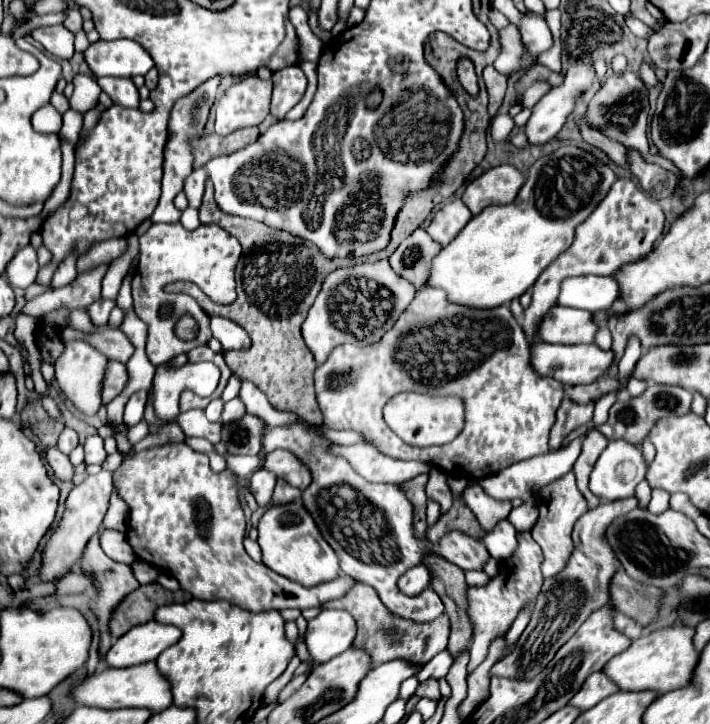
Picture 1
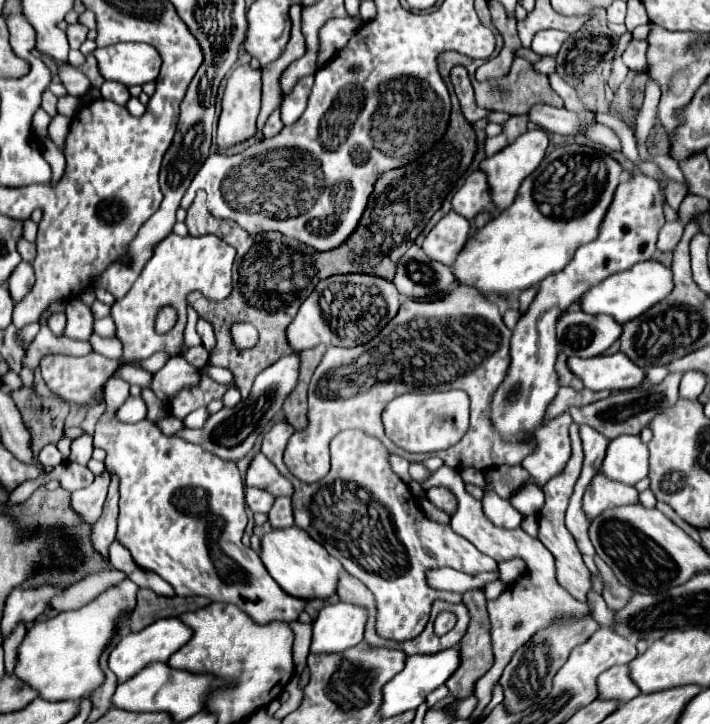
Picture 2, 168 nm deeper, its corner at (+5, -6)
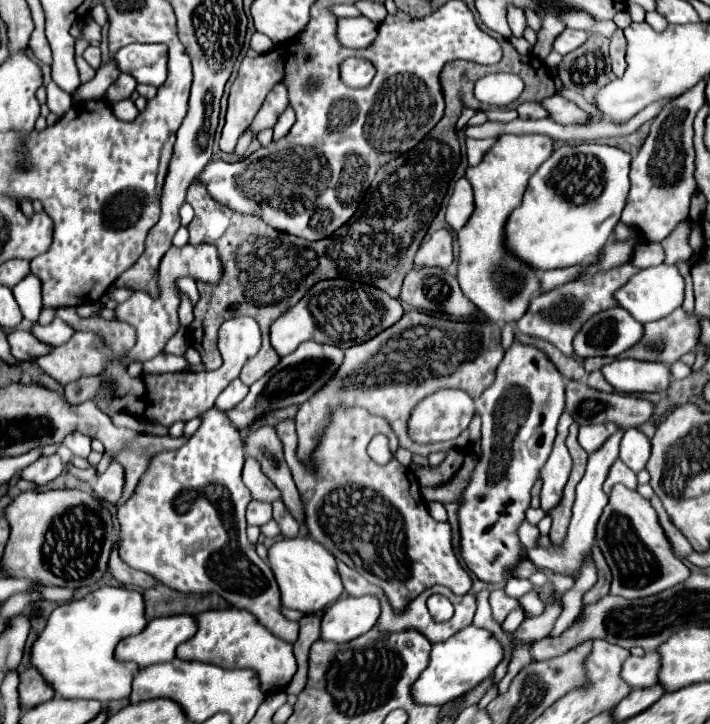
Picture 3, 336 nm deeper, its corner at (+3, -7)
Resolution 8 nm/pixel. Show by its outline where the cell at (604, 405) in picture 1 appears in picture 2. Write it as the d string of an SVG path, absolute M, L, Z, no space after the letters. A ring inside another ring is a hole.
M530 481L528 485L524 485L522 489L518 489L514 493L514 497L510 499L512 507L518 509L524 517L528 515L536 515L540 509L542 509L542 503L544 503L544 493L536 487L534 481Z

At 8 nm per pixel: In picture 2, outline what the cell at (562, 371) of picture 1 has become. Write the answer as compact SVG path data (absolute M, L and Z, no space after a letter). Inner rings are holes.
M624 353L600 355L594 359L568 359L570 369L584 381L584 387L592 391L624 391L644 383L646 371L632 363Z

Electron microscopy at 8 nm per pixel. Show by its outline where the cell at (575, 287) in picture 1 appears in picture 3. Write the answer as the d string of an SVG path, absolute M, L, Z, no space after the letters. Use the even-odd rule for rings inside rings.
M660 264L660 266L652 266L652 268L644 268L638 274L634 274L624 288L618 288L614 292L614 300L618 302L620 308L628 310L638 322L646 324L652 320L660 320L664 316L668 316L670 312L674 312L678 306L682 306L684 300L684 280L678 272L676 266L668 266L668 264Z

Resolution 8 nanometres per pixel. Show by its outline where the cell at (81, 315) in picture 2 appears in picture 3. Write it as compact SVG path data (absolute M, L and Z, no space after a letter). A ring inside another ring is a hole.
M56 318L48 326L34 324L32 332L34 332L34 336L38 336L38 340L44 340L46 344L52 344L52 346L62 346L76 334L76 330L70 324L66 324L64 320L60 320L60 318Z

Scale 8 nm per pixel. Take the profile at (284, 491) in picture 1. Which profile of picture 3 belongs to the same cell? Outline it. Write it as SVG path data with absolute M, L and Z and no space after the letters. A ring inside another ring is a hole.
M282 500L274 502L274 520L276 520L276 524L278 524L284 538L296 538L300 534L300 524L290 514L290 510L284 506Z

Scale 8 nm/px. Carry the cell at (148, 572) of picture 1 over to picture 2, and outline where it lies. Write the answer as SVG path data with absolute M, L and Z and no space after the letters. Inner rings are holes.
M126 577L80 609L62 611L56 617L32 623L22 645L18 647L18 665L14 675L34 687L46 701L82 699L94 693L106 679L100 669L100 657L110 647L120 617L124 617L120 615L120 609L134 609L136 591L138 587Z

